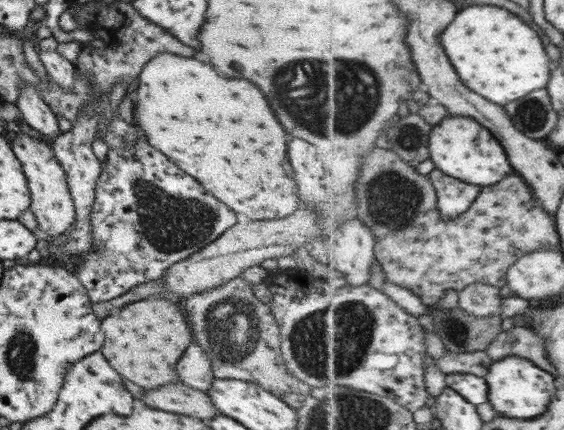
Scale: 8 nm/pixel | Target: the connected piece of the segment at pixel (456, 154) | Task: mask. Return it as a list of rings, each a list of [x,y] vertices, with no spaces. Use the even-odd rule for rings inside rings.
[[[462,116],[446,118],[444,124],[434,128],[431,136],[429,145],[432,161],[436,163],[438,169],[450,176],[456,176],[464,182],[472,182],[478,186],[489,187],[492,184],[498,184],[506,176],[514,174],[512,162],[504,146],[494,138],[494,134],[488,128],[484,128],[474,118],[462,118]]]

